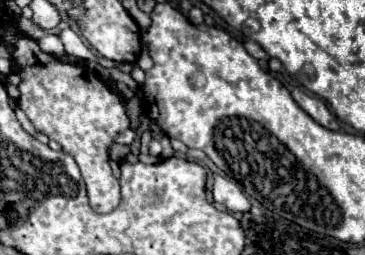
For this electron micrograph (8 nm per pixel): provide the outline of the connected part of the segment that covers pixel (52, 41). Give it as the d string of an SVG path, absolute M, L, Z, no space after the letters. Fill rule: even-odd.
M52 33L44 35L42 39L38 39L38 45L40 45L40 49L42 49L44 53L54 55L56 59L60 59L60 57L66 55L66 53L64 53L64 45L62 45L62 41L60 41L58 35L52 35Z

